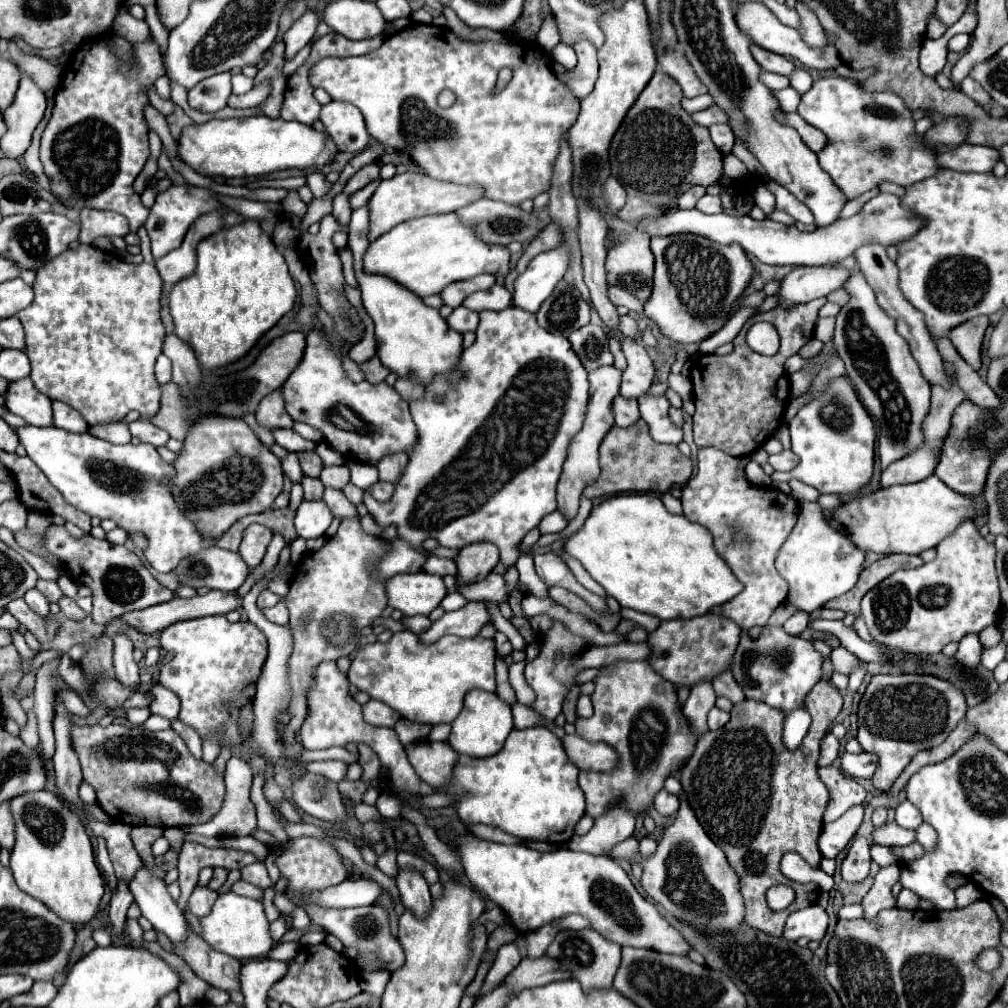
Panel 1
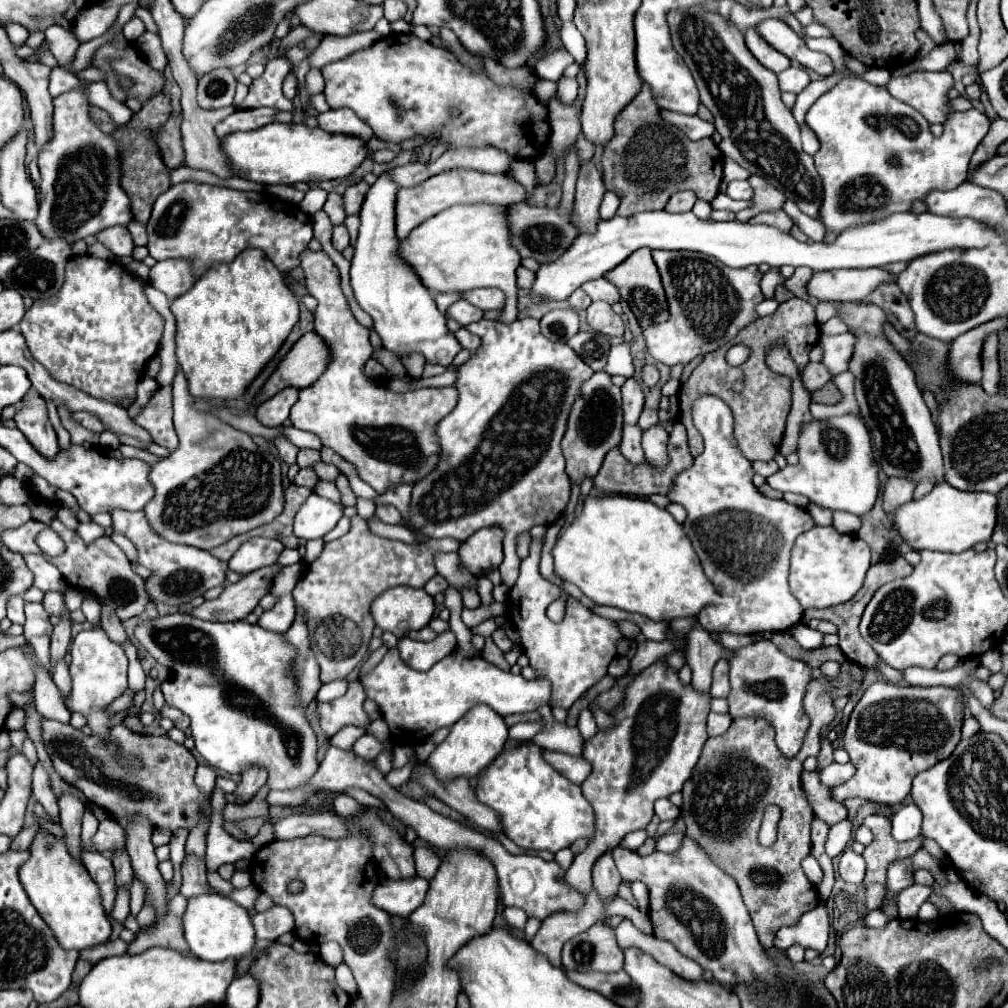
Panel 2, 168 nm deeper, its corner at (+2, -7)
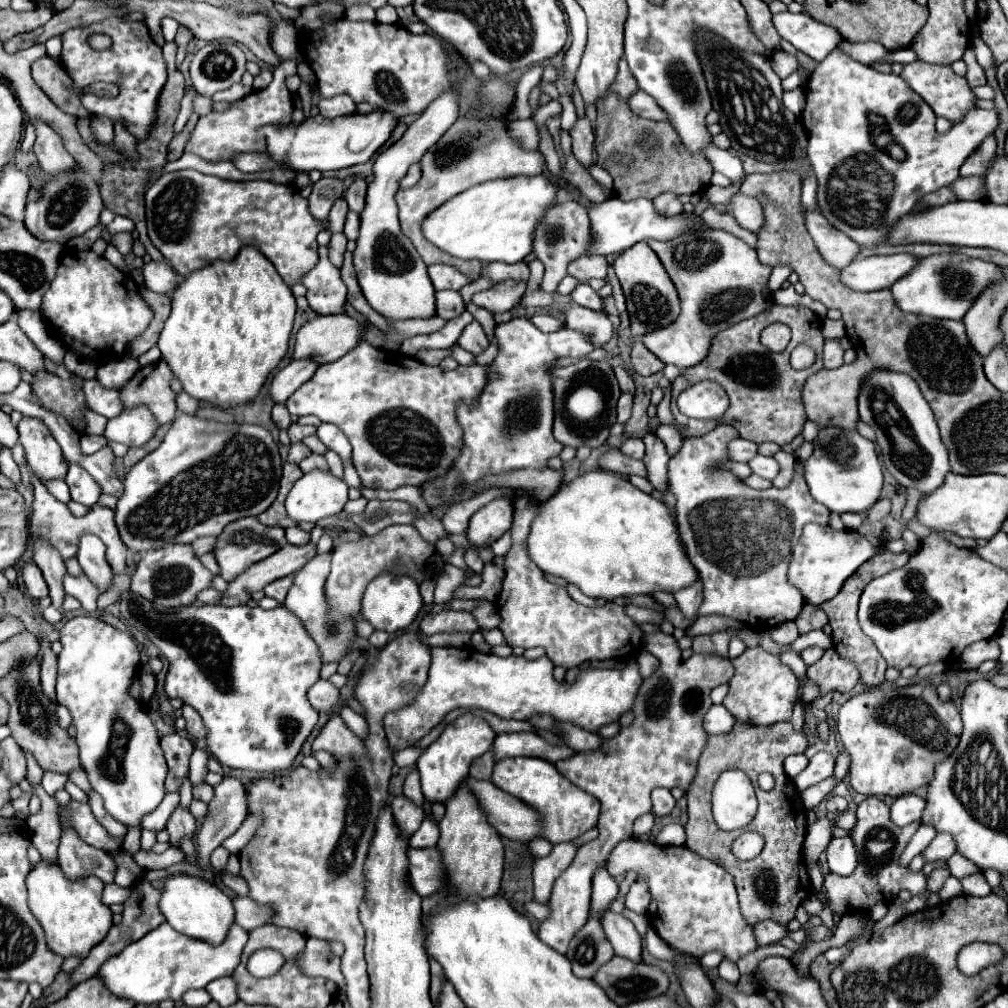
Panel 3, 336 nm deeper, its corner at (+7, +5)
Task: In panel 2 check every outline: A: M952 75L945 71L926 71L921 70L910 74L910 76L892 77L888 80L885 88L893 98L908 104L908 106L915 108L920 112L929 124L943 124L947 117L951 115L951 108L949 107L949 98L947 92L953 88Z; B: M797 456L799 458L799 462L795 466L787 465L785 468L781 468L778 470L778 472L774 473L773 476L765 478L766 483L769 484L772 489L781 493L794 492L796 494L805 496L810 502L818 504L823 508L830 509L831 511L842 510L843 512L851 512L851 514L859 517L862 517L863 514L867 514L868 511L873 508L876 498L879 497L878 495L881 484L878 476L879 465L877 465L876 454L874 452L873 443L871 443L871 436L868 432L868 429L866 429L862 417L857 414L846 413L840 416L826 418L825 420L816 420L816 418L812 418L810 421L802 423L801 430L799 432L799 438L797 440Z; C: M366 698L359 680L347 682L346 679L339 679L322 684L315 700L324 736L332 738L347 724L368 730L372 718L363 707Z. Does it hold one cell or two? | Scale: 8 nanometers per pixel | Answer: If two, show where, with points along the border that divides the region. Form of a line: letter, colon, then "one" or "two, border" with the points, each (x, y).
A: one
B: one
C: two, border (348, 682), (346, 691), (342, 695), (331, 701), (320, 701), (318, 703)

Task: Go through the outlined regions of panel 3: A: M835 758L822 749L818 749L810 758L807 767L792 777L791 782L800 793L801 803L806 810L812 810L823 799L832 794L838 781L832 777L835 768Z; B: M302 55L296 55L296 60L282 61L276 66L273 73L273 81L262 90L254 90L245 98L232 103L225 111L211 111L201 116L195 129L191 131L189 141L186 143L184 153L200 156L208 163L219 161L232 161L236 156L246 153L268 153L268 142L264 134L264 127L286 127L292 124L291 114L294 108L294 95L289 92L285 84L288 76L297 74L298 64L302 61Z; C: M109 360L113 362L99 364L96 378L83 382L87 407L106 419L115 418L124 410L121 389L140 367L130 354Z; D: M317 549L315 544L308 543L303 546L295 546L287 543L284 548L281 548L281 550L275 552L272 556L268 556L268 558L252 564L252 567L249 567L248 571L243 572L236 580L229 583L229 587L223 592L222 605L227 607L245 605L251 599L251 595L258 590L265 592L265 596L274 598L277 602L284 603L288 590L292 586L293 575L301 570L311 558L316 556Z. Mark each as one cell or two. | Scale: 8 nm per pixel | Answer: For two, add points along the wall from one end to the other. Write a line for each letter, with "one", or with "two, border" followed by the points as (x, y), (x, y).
A: two, border (831, 777), (826, 777), (800, 793)
B: one
C: two, border (95, 379), (106, 387), (120, 389)
D: two, border (291, 577), (285, 576), (274, 579), (263, 590)

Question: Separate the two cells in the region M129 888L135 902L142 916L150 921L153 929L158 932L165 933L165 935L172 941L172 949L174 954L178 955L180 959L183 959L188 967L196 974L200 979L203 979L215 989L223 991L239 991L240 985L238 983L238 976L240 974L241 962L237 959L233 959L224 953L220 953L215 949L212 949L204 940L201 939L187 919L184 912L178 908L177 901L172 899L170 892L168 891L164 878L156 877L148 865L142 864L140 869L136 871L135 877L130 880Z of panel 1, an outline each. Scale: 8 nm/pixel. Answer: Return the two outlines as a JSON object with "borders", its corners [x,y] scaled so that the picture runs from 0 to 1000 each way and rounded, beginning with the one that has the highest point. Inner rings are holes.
{"borders":[[[[141,857],[129,873],[128,881],[141,909],[149,914],[152,922],[164,928],[171,935],[185,932],[186,912],[171,892],[163,871],[155,870],[147,858]]],[[[188,915],[185,932],[177,936],[171,935],[171,941],[173,946],[182,951],[185,957],[209,979],[224,984],[238,982],[236,968],[240,955],[210,941]]]]}

